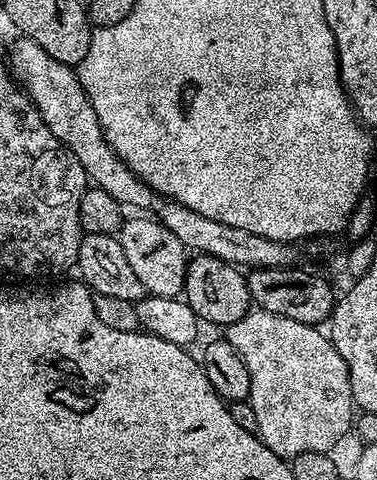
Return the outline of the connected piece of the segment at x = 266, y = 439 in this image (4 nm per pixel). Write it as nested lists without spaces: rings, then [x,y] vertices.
[[[253,309],[239,321],[231,324],[230,327],[224,328],[223,337],[231,345],[235,345],[239,357],[243,357],[243,365],[247,365],[247,373],[251,373],[251,393],[247,402],[251,405],[251,409],[255,409],[255,422],[259,424],[259,429],[255,434],[262,443],[267,445],[267,449],[271,449],[271,453],[275,453],[279,458],[286,461],[292,461],[299,453],[311,453],[312,451],[329,453],[334,450],[332,447],[348,431],[350,434],[351,428],[355,423],[355,404],[353,402],[353,394],[351,393],[351,377],[349,376],[349,370],[343,361],[343,357],[339,357],[333,340],[329,338],[324,330],[312,327],[311,325],[303,325],[299,321],[291,321],[291,317],[279,317],[275,313]]]

